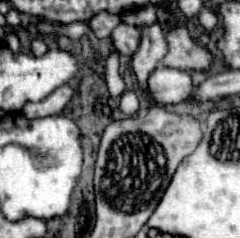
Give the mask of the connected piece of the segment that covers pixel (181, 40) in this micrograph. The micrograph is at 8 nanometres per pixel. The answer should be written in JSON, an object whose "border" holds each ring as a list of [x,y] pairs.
{"border":[[[188,28],[170,30],[166,40],[168,40],[168,54],[162,60],[164,66],[192,72],[192,70],[208,70],[214,64],[214,56],[210,54],[210,50],[194,42]]]}

